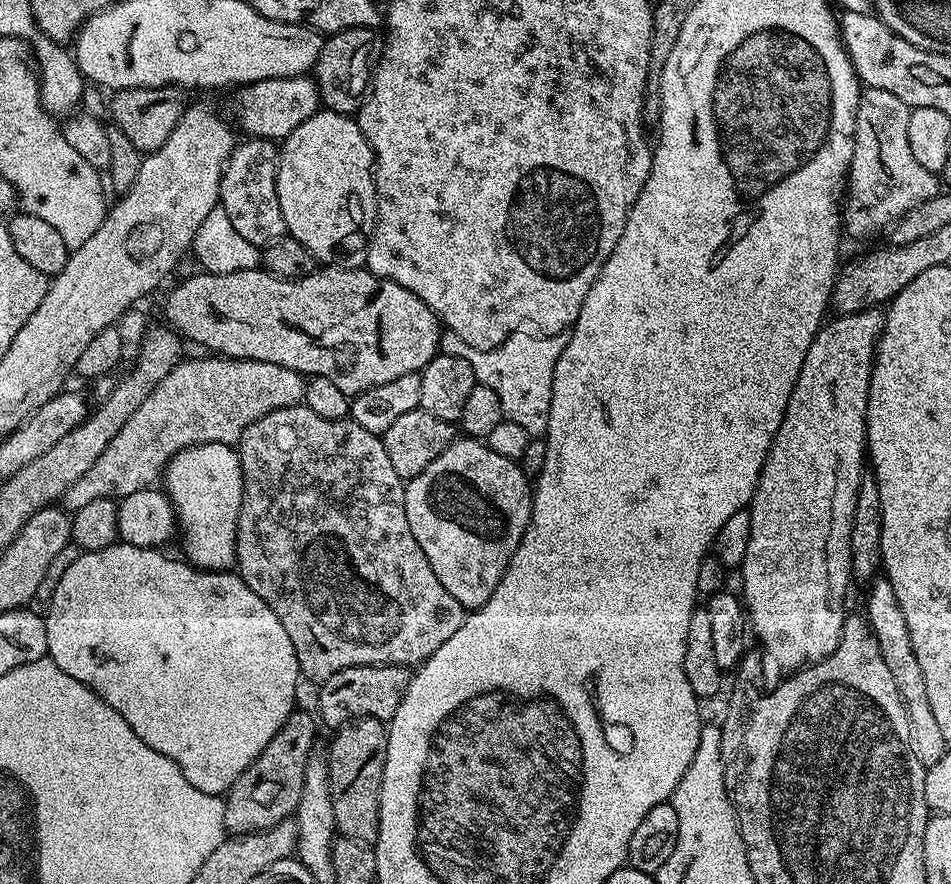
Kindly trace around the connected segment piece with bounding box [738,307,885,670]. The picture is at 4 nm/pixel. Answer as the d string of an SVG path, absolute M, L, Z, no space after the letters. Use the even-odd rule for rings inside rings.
M879 307L867 308L865 312L849 312L837 315L837 320L829 319L821 327L820 332L810 342L810 350L806 350L806 358L802 362L802 370L798 374L798 382L790 394L790 402L786 406L786 414L782 418L782 426L778 426L778 434L768 451L766 462L762 466L760 481L752 503L747 509L750 514L750 543L746 546L746 558L738 569L740 580L744 583L742 603L746 609L746 620L756 631L758 639L764 643L764 648L787 670L799 670L809 664L824 660L839 646L844 634L844 595L850 585L850 569L852 566L852 551L850 550L850 530L854 518L854 502L858 494L860 477L866 472L866 410L868 409L868 391L872 381L872 361L876 358L876 341L884 330L885 313Z

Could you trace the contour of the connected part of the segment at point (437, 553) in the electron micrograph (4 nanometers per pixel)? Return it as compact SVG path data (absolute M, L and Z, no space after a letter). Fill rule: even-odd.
M456 438L422 474L404 485L406 522L410 522L410 534L422 546L430 570L438 574L438 582L446 586L450 598L459 602L465 610L481 608L494 594L498 582L504 577L510 558L522 542L522 534L532 517L532 494L534 488L530 477L517 461L494 454L490 446L480 438Z

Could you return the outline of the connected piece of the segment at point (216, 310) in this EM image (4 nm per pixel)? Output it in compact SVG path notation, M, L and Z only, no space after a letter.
M257 266L250 270L238 270L230 274L218 274L217 272L197 271L197 276L192 276L189 280L181 282L177 288L172 288L168 292L168 297L164 300L164 316L167 327L181 337L193 340L196 344L201 344L204 350L212 354L219 354L225 358L233 360L261 360L262 362L274 362L274 366L286 366L290 370L299 372L305 377L311 378L315 375L322 378L330 378L338 390L342 390L349 398L358 395L360 392L370 390L374 386L382 386L382 382L394 382L394 378L402 378L402 374L420 372L431 360L440 352L440 338L442 335L442 325L439 317L422 302L410 290L398 286L389 280L383 280L381 276L376 276L368 271L367 267L360 268L332 268L336 266L324 266L312 272L308 276L299 276L296 280L282 280L278 276L263 267Z

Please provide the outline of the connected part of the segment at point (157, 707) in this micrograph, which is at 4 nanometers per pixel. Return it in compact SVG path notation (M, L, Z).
M117 542L106 546L106 550L94 550L93 552L80 552L77 560L72 560L64 568L56 589L52 592L52 601L48 604L48 612L44 616L46 626L46 642L48 643L49 658L58 666L58 670L66 670L70 678L78 678L94 694L98 694L150 746L150 750L158 750L158 754L166 754L180 768L180 772L190 782L190 786L198 786L211 796L220 796L227 793L234 781L254 763L266 750L270 738L282 730L286 718L297 707L296 687L302 684L300 667L298 666L298 654L294 654L294 642L290 642L290 634L278 622L278 614L246 586L246 582L239 575L227 572L205 572L192 567L183 559L171 560L163 556L163 551L154 548L139 548L123 542Z

